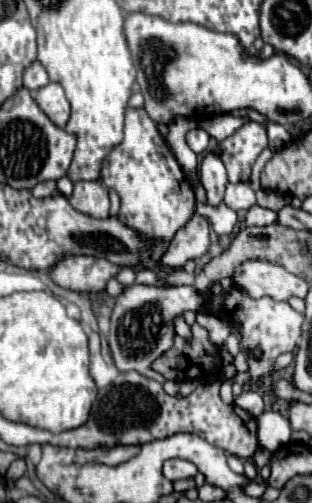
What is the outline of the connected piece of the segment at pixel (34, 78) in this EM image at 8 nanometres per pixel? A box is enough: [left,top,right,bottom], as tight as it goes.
[23,60,49,90]

